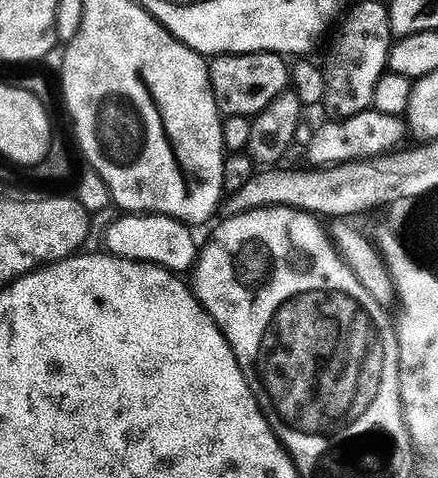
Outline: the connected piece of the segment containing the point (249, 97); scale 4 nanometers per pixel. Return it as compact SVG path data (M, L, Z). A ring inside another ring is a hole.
M219 54L210 62L210 79L216 104L226 118L249 118L264 112L272 100L287 93L291 67L280 54Z

